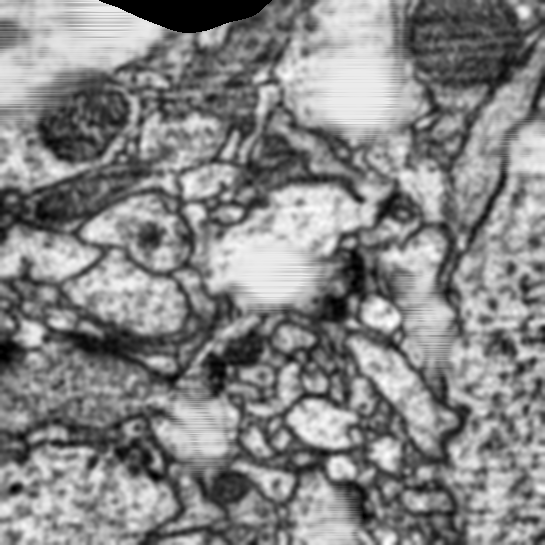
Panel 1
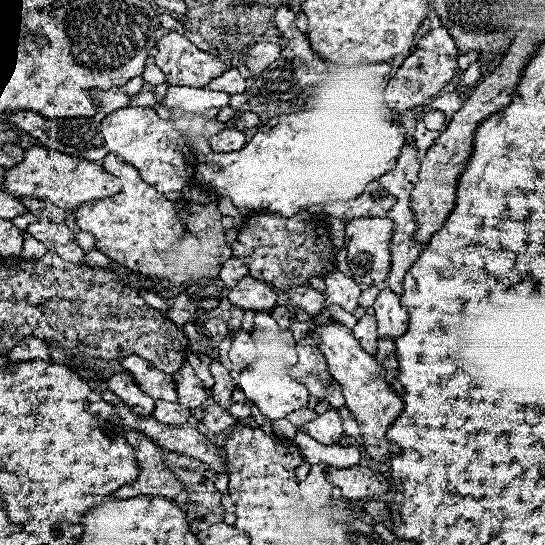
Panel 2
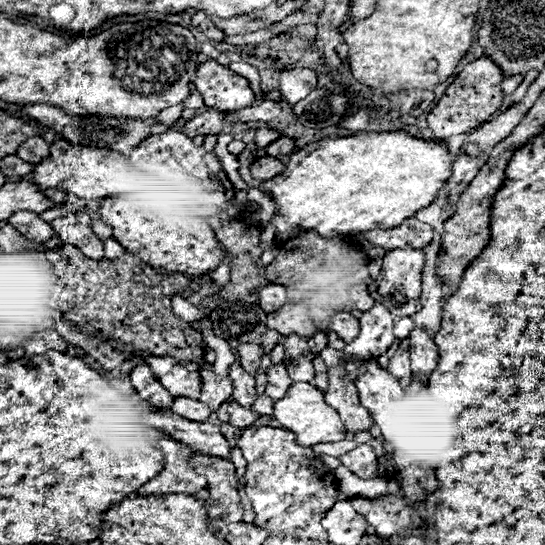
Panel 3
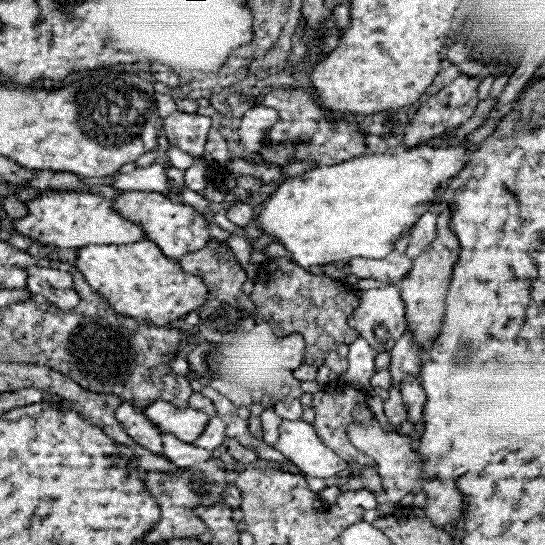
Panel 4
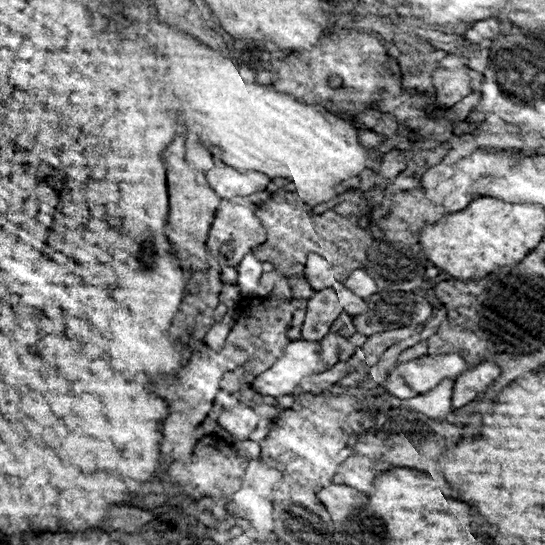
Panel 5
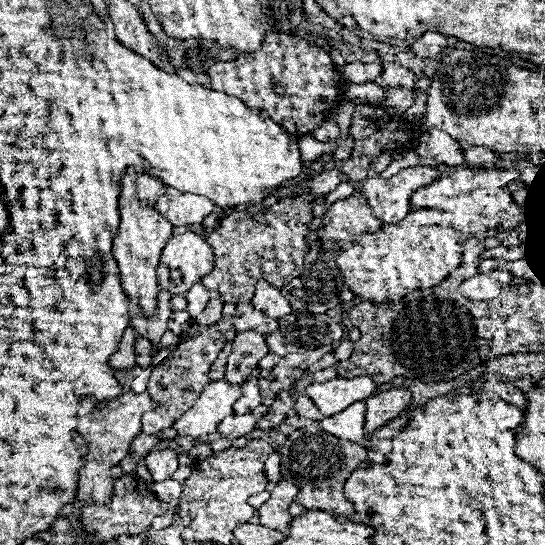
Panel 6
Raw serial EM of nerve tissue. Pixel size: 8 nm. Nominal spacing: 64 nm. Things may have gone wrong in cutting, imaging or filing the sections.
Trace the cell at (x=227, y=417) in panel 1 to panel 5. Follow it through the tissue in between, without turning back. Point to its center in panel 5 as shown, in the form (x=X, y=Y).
(x=395, y=386)

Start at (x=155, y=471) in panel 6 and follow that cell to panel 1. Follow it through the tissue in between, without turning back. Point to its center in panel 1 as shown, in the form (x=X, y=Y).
(x=386, y=453)

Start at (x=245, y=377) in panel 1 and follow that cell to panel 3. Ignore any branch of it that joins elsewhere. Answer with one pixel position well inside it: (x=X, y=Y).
(x=250, y=356)

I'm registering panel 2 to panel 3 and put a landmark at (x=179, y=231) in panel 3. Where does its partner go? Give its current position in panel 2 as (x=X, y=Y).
(x=143, y=206)

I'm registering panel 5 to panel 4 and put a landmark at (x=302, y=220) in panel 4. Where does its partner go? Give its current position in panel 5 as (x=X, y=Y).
(x=330, y=162)

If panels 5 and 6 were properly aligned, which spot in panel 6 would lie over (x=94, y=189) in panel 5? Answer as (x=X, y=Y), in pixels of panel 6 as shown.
(x=46, y=211)

